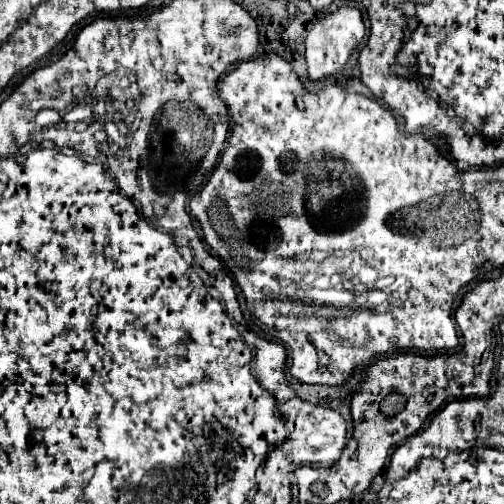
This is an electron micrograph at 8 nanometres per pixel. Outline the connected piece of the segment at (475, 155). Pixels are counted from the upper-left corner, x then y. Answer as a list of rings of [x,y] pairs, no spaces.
[[[438,102],[438,132],[448,138],[452,154],[460,170],[470,170],[478,166],[490,166],[490,146],[482,138],[474,138],[462,130],[462,124],[456,118],[446,116],[446,106]]]

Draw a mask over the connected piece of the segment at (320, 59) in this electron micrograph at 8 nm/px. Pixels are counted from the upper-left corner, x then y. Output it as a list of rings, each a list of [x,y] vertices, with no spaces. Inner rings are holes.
[[[340,6],[328,12],[324,18],[320,18],[306,36],[306,62],[308,62],[310,80],[318,82],[320,78],[328,78],[338,70],[342,70],[352,50],[360,46],[360,42],[364,40],[364,32],[366,28],[362,22],[362,14],[354,6]]]

